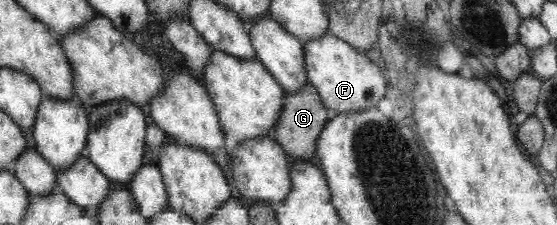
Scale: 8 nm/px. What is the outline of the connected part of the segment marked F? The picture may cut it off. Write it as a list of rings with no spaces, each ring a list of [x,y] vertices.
[[[324,32],[324,36],[302,43],[305,54],[307,81],[322,99],[323,106],[330,114],[356,112],[376,107],[384,95],[384,79],[380,69],[356,53],[354,47]]]

